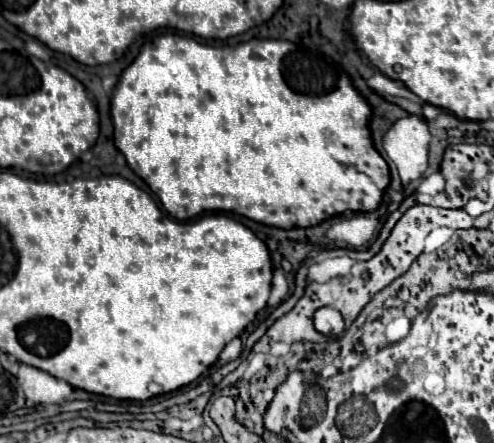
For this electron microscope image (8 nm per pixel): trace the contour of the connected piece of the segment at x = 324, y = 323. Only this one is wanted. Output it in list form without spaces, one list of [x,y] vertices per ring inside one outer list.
[[[321,307],[315,311],[315,329],[323,335],[341,335],[345,329],[345,323],[337,309]]]

